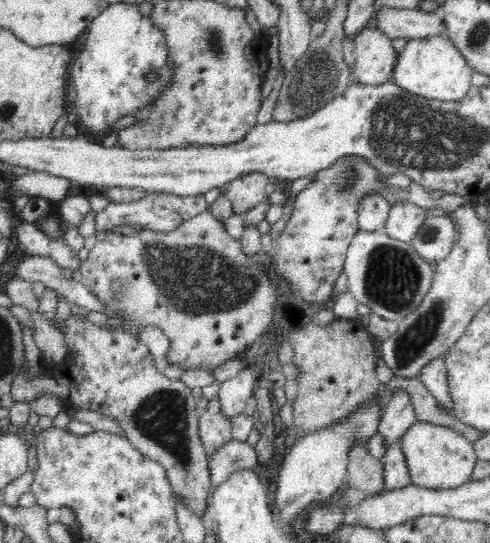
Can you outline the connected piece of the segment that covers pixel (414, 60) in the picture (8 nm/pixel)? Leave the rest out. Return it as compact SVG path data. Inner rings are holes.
M436 35L408 40L398 53L392 81L400 88L422 98L458 101L468 94L473 74L466 58L462 57L448 36Z

